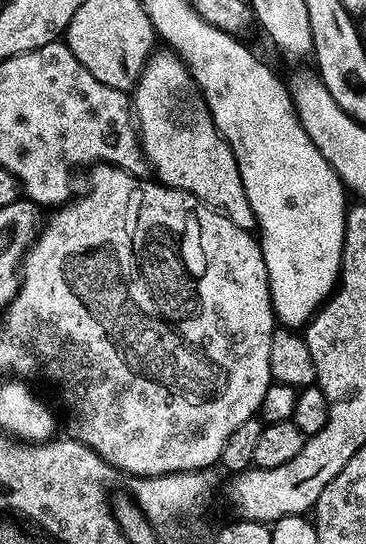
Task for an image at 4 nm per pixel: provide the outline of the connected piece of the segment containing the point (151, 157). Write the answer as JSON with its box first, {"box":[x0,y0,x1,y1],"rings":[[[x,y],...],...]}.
{"box":[131,54,254,229],"rings":[[[150,54],[146,64],[141,68],[135,90],[131,95],[131,107],[135,112],[135,127],[139,132],[139,147],[145,150],[145,159],[153,166],[158,180],[163,179],[168,188],[188,193],[192,198],[212,207],[228,217],[235,225],[246,229],[254,226],[253,211],[247,201],[247,193],[243,189],[241,174],[237,168],[237,158],[233,156],[229,142],[213,124],[213,114],[209,111],[209,104],[192,74],[184,62],[176,54]]]}

